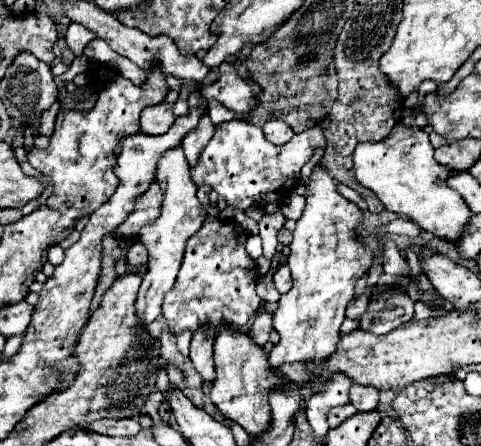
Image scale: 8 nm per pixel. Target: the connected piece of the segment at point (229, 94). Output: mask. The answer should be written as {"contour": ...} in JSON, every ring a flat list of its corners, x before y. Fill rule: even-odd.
{"contour":[[228,62,220,64,218,80,208,86,202,86,200,94,206,100,210,100,210,98,218,100,220,104,224,104,232,112,236,112,236,118,240,118,240,114,246,114,248,110,252,110,256,104,250,86,236,74,236,68]]}

